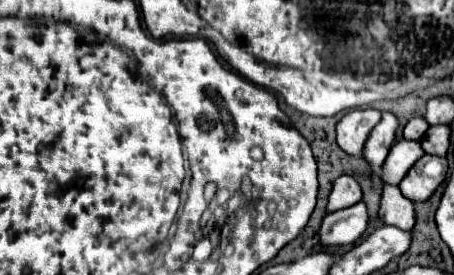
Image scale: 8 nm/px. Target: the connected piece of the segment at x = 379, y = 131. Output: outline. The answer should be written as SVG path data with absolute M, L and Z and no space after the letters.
M382 113L382 121L368 135L368 139L364 143L364 153L362 153L364 161L372 169L382 167L382 163L394 143L396 129L398 129L398 119L392 113Z

